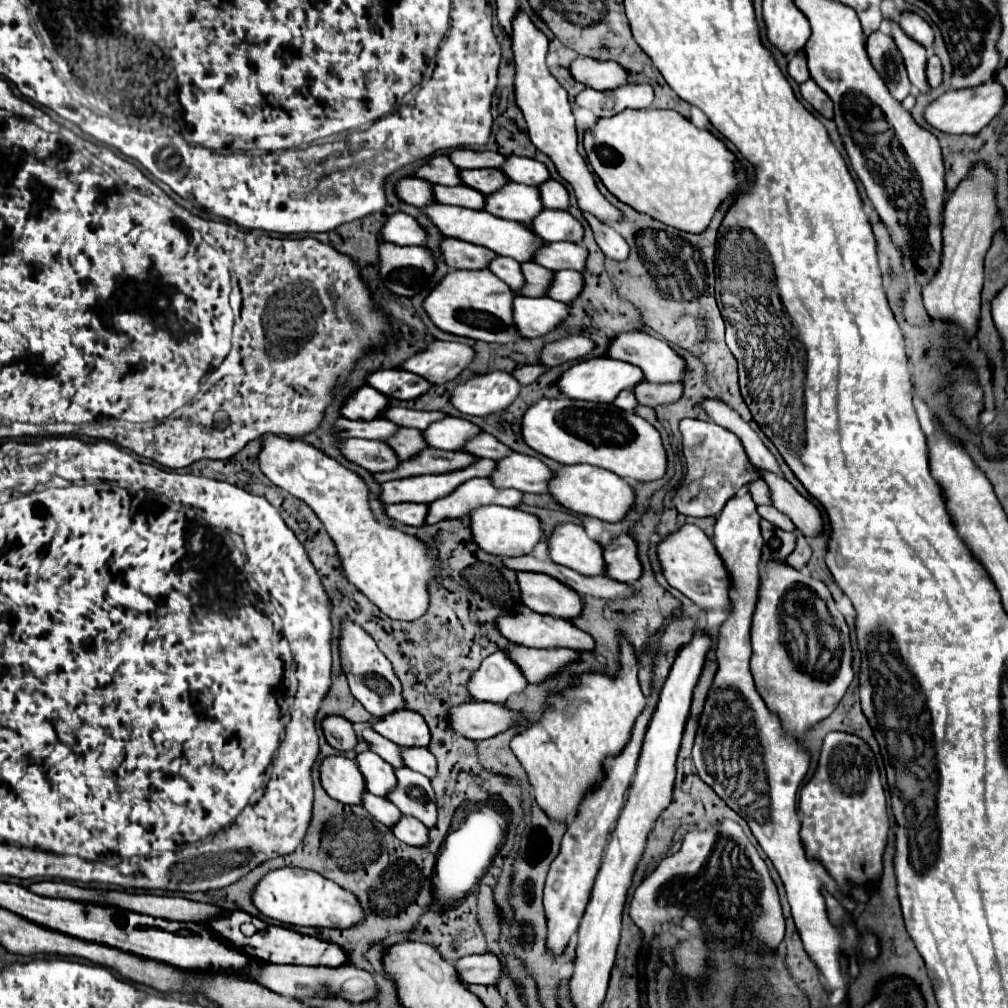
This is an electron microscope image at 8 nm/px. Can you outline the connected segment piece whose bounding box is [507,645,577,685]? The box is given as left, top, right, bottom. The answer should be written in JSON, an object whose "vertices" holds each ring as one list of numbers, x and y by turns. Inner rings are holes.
{"vertices":[[509,645,507,649,509,657,521,665,525,679,535,685,557,673,569,661,577,661,577,653,573,653,573,649,533,649,525,645]]}

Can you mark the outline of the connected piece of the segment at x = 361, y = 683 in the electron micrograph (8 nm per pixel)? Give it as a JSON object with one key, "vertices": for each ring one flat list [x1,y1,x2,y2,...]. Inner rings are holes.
{"vertices":[[353,621,341,623,341,635,339,635,339,653,341,653,341,667,345,671,345,677,349,681,349,689,353,697,373,715,373,717,385,717,397,709,403,707,403,695,401,695,401,683,397,675,393,673,393,667,389,659,379,651,377,643,369,633,365,633,359,625]]}

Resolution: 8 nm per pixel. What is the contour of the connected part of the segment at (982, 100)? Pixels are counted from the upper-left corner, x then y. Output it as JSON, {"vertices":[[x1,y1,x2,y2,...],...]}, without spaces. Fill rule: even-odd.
{"vertices":[[993,79,973,89,961,89,961,91,951,91,941,95,939,99,927,105,923,117,935,131,947,135,977,135,999,113,1003,103,1005,103,1005,89,997,85,997,81]]}

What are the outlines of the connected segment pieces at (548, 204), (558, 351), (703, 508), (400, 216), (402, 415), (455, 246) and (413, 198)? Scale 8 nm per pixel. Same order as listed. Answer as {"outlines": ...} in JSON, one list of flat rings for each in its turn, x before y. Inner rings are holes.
{"outlines":[[[549,179,549,181,545,181,545,185,539,185,537,189,541,193,541,201,543,201,545,209,567,209,569,193,561,183]],[[563,337,561,341,549,343,539,353,539,363,545,367,555,367,567,361,583,359,593,351,593,341,587,337]],[[683,419,679,423,679,431,683,435,687,475,673,495,673,507,681,515,689,517,717,517,725,503,735,497,741,487,749,485,749,481,755,481,759,475,747,459,741,441,731,431,711,421,697,419]],[[393,213,381,227,381,239,395,245,423,245,425,231,413,217,405,213]],[[389,407,385,415,381,413,381,419,393,421,395,425,401,427,413,427,413,429,427,429,433,421,443,419,445,415,439,411,415,411,415,409,403,409,403,407]],[[443,239,439,243,439,251,443,261,451,269,485,269,485,265,493,257,497,257,489,249,483,249,479,245,471,245,459,239]],[[415,177,399,179,395,183,395,193,403,203,409,203,415,207,425,207,429,203,435,203,431,195,431,183,423,179,415,179]]]}

